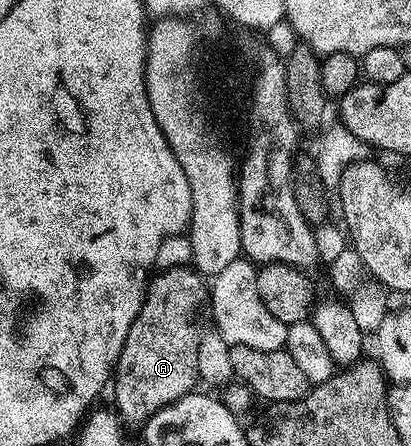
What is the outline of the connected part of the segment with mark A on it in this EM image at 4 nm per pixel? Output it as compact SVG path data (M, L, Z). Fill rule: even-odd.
M167 268L150 279L147 298L141 304L141 312L137 312L137 320L133 320L133 328L129 328L129 336L125 336L125 348L121 348L121 356L115 365L113 390L115 386L115 403L113 409L124 427L146 426L158 410L173 404L178 398L192 393L199 382L197 372L197 344L201 333L199 313L204 313L209 302L209 286L204 275L191 268Z

